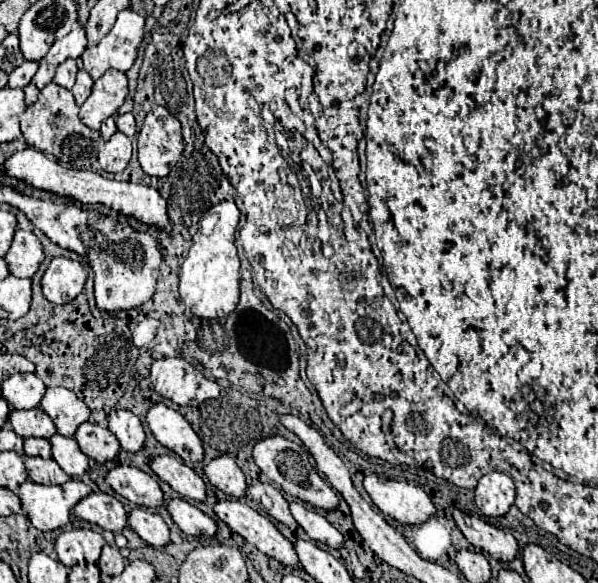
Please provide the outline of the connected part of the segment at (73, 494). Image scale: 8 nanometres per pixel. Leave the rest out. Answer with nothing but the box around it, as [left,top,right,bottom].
[18,480,92,530]

